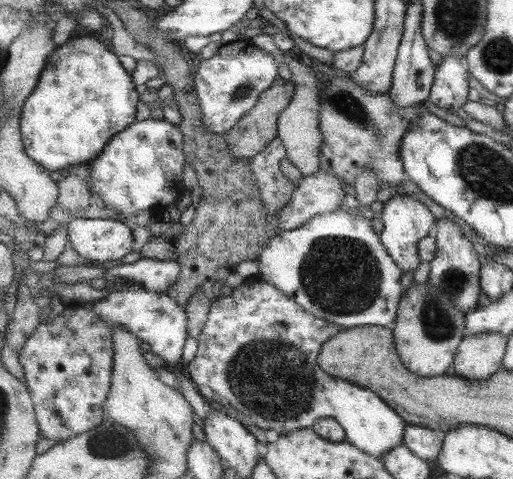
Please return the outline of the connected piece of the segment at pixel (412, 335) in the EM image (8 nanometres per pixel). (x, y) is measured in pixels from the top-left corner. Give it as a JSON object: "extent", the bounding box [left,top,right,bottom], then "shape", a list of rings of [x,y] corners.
{"extent":[394,283,466,378],"shape":[[[411,283],[400,299],[399,319],[394,327],[395,344],[404,365],[416,375],[434,378],[452,367],[466,333],[466,313],[456,307],[452,295],[432,288],[432,283]]]}

